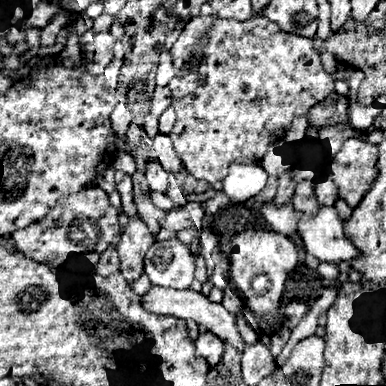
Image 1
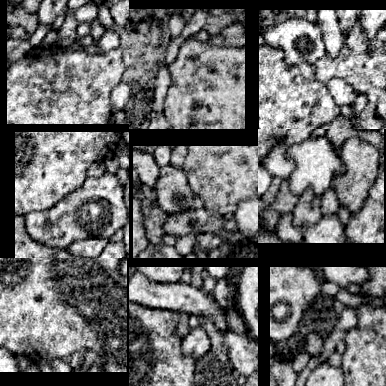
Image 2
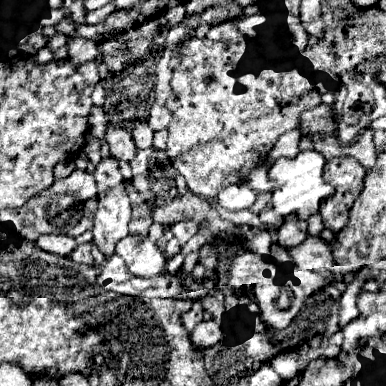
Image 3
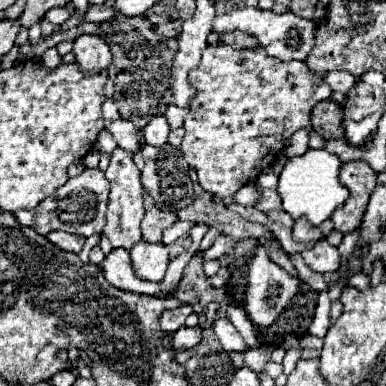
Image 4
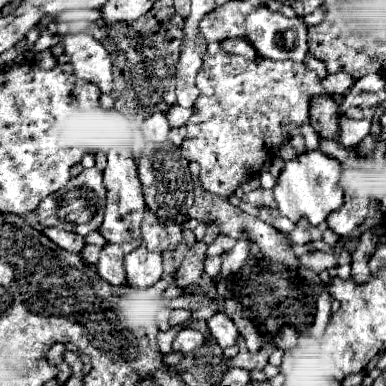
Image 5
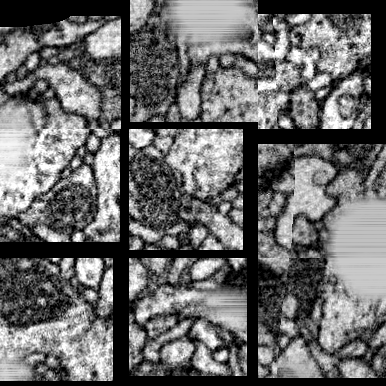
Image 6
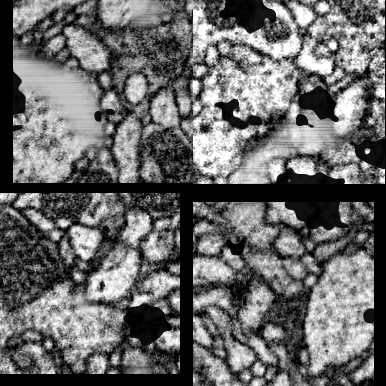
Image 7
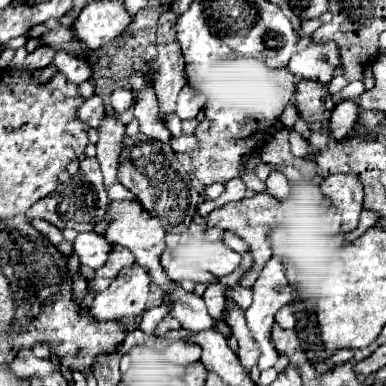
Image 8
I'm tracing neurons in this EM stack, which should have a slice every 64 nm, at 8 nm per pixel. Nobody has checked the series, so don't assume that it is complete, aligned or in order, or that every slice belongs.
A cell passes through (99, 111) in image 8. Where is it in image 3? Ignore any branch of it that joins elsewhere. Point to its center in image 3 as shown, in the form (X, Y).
(120, 141)

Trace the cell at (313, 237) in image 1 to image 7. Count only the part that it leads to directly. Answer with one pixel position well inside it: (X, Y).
(296, 268)

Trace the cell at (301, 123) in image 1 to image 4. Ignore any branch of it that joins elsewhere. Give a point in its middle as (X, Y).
(299, 144)

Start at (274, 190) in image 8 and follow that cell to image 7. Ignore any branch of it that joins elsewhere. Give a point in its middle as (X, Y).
(276, 169)

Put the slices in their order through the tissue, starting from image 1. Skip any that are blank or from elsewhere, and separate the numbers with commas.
1, 2, 3, 4, 5, 6, 7, 8

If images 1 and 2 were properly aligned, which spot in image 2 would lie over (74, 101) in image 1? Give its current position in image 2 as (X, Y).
(73, 80)

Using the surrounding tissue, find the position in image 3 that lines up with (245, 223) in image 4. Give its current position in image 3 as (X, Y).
(231, 224)

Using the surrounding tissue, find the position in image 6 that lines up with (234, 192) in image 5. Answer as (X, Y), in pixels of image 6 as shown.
(219, 201)

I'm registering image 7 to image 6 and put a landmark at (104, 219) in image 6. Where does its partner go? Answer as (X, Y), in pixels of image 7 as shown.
(99, 206)

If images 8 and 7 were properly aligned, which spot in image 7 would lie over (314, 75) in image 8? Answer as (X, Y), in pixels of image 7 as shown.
(312, 66)

